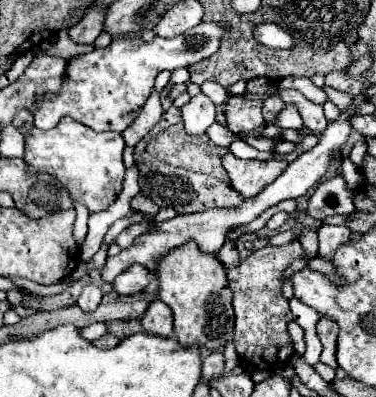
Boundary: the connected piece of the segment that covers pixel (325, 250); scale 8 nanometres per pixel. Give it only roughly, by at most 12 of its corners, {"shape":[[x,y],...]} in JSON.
{"shape":[[323,224],[319,256],[331,260],[337,246],[349,242],[347,226]]}

